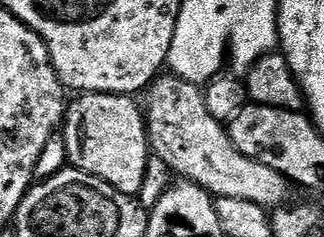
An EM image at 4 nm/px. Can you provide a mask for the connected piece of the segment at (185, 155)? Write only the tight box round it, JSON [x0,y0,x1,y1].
[143,75,291,207]

